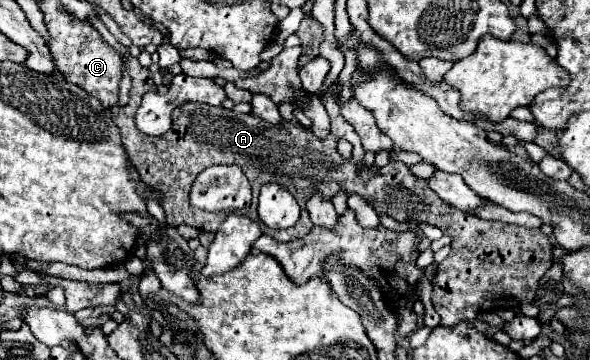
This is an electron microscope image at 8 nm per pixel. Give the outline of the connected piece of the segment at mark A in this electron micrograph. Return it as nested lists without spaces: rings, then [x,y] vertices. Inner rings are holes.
[[[136,57],[128,61],[128,73],[132,75],[130,103],[126,107],[112,107],[110,115],[114,125],[120,131],[122,145],[126,149],[128,159],[138,169],[142,181],[160,191],[160,207],[164,209],[166,221],[172,227],[180,223],[192,225],[200,231],[216,233],[226,213],[206,213],[198,211],[188,203],[188,193],[194,185],[194,179],[210,165],[238,165],[246,171],[254,187],[254,203],[246,211],[246,215],[258,221],[258,191],[260,183],[276,181],[286,187],[292,195],[296,195],[298,205],[302,207],[302,215],[298,225],[290,229],[268,229],[262,227],[262,233],[274,237],[280,243],[302,239],[310,229],[310,217],[306,215],[306,199],[320,189],[326,199],[332,199],[338,191],[358,193],[368,203],[374,205],[378,213],[388,213],[396,221],[414,221],[430,223],[440,227],[444,235],[452,237],[450,255],[438,265],[436,287],[432,291],[432,303],[438,315],[442,317],[442,325],[452,327],[462,321],[474,321],[482,311],[490,309],[516,309],[534,301],[538,293],[538,279],[552,267],[552,243],[540,229],[530,227],[514,227],[500,221],[484,221],[468,215],[464,211],[456,211],[434,191],[430,191],[426,179],[418,179],[410,173],[410,167],[404,163],[388,163],[382,169],[374,167],[354,167],[352,161],[344,161],[336,151],[338,141],[334,135],[328,139],[318,139],[310,129],[302,125],[292,125],[288,121],[282,127],[266,127],[262,119],[256,115],[240,115],[232,109],[222,107],[206,107],[200,103],[184,103],[176,107],[172,113],[172,127],[166,135],[146,137],[136,129],[134,115],[142,103],[142,95],[148,91],[156,91],[156,85],[150,77],[150,71],[138,63]]]

